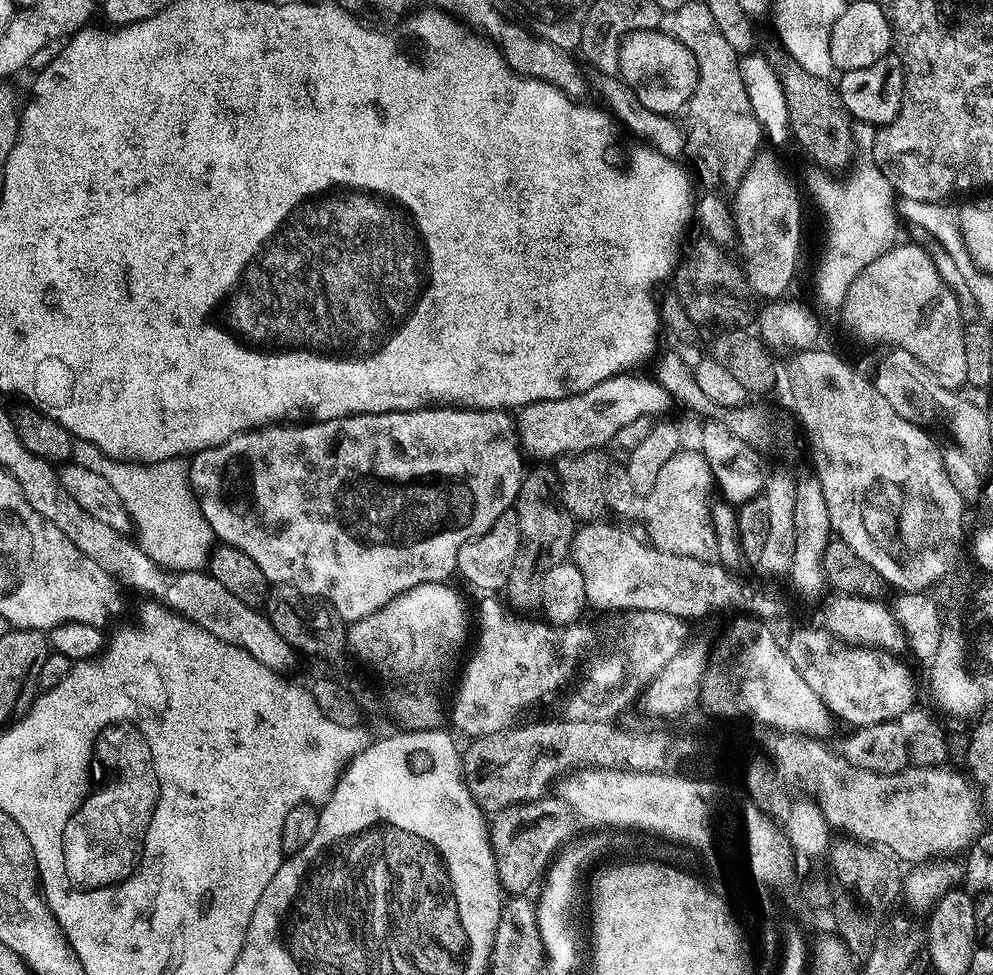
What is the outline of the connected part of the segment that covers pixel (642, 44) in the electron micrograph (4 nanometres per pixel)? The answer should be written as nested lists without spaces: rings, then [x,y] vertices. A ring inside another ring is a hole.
[[[660,29],[632,31],[623,37],[619,48],[618,74],[634,90],[644,108],[662,115],[675,115],[691,101],[697,88],[698,68],[694,54]]]

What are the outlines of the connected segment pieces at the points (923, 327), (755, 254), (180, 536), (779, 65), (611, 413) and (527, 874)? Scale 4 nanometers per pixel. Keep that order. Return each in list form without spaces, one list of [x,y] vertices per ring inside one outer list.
[[[900,242],[874,259],[846,290],[843,314],[845,326],[858,339],[904,348],[932,371],[942,386],[960,390],[968,384],[960,300],[944,285],[926,249]]]
[[[761,154],[749,163],[740,177],[730,207],[737,243],[744,256],[742,272],[747,285],[754,294],[771,300],[783,297],[794,278],[802,240],[802,208],[798,192],[779,162],[768,154]]]
[[[109,459],[102,462],[98,470],[102,478],[106,478],[110,486],[114,486],[118,498],[124,503],[131,527],[136,527],[135,543],[151,558],[152,563],[173,573],[203,569],[212,555],[214,537],[210,522],[206,522],[206,514],[202,514],[200,503],[196,501],[196,494],[192,491],[192,481],[188,479],[189,465],[183,459],[163,460],[153,464],[134,464]]]
[[[772,42],[766,49],[768,62],[786,96],[788,127],[795,138],[814,159],[817,165],[833,170],[843,164],[848,155],[853,155],[852,126],[846,119],[846,113],[840,106],[839,95],[828,85],[823,76],[809,74],[799,62],[794,62],[790,54],[779,42]]]
[[[640,374],[612,376],[598,386],[590,386],[582,394],[574,394],[561,400],[543,400],[526,404],[519,409],[518,444],[525,453],[540,460],[555,461],[557,458],[578,452],[595,452],[603,444],[611,445],[618,430],[626,422],[651,417],[651,412],[664,412],[673,407],[674,401],[656,378],[647,380]]]
[[[537,798],[522,804],[510,804],[491,813],[492,822],[487,825],[488,841],[496,856],[496,879],[505,893],[513,892],[520,898],[527,888],[541,879],[550,859],[568,841],[572,832],[574,813],[565,801],[559,798]]]

